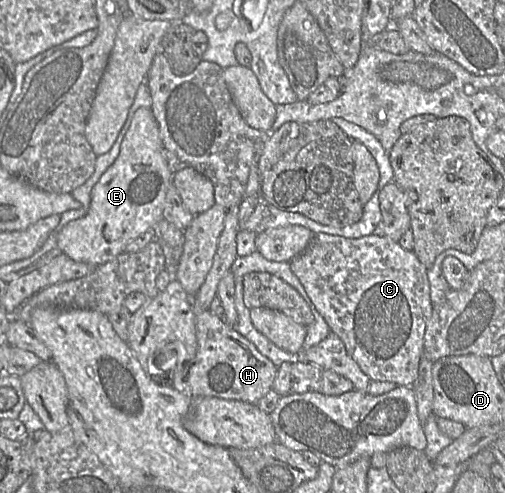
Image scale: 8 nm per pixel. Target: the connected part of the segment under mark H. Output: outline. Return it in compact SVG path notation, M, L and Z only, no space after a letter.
M209 310L196 314L195 319L197 352L189 364L185 362L185 369L182 365L180 366L170 386L190 397L217 397L252 404L257 403L269 390L273 389L278 367L262 355L252 342Z

